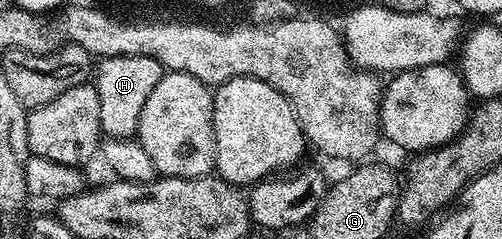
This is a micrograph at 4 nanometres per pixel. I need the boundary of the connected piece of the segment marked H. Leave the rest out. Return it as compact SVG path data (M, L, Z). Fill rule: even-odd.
M113 56L102 59L93 70L93 85L101 104L100 131L109 138L135 138L139 133L141 108L145 108L149 92L157 88L164 73L163 66L157 64L157 60L149 60L149 56Z

